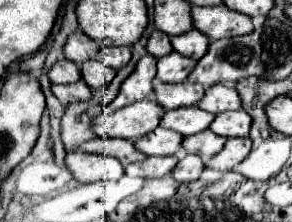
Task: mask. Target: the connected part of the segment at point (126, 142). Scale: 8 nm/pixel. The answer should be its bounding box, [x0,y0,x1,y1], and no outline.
[80,137,146,167]

